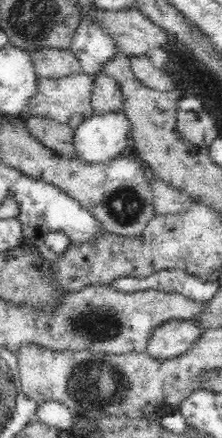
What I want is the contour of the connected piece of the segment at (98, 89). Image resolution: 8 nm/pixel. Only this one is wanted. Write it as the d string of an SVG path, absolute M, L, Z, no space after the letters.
M99 74L94 79L93 92L91 96L94 115L104 115L123 111L123 94L120 85L108 77Z

